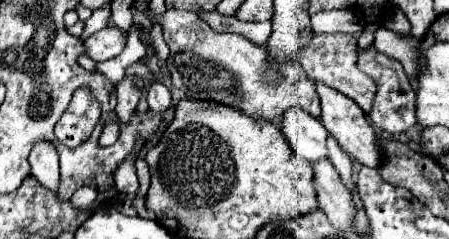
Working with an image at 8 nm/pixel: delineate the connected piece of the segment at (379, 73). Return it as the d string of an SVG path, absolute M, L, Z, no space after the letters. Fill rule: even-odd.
M368 46L368 48L358 52L358 68L362 72L366 72L378 86L374 106L372 106L372 112L370 112L370 122L376 128L382 128L382 130L386 130L390 134L406 132L410 126L414 126L416 124L416 118L414 118L416 94L414 94L414 88L408 82L408 76L404 72L402 64L388 58L386 54L380 54L374 46Z

